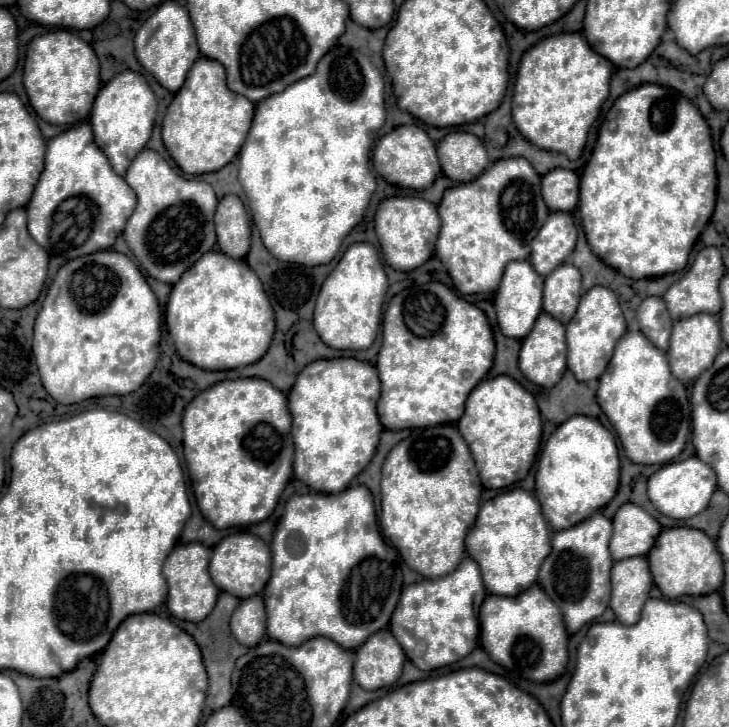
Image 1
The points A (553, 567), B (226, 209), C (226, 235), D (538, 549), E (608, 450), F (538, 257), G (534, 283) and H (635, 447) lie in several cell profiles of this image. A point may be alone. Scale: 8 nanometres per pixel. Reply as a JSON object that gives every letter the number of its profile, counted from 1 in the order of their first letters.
{"A":1,"B":2,"C":2,"D":3,"E":4,"F":5,"G":6,"H":7}

